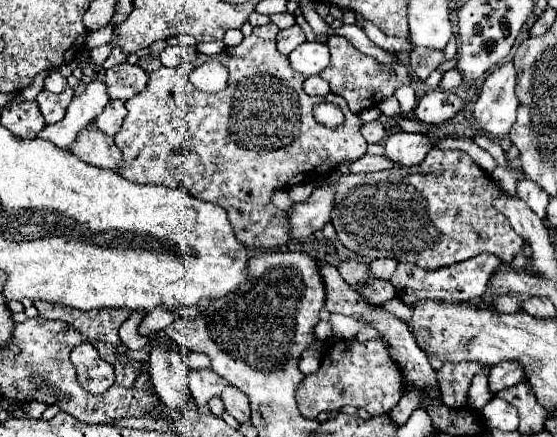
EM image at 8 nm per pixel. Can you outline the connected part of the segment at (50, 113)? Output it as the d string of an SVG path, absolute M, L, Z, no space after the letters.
M70 86L60 94L52 94L48 90L38 92L36 102L40 104L40 110L44 114L46 124L56 124L56 122L60 122L64 118L72 96L74 96L74 88L70 88Z

